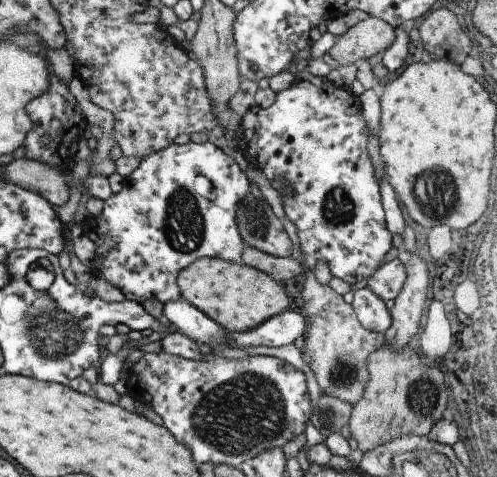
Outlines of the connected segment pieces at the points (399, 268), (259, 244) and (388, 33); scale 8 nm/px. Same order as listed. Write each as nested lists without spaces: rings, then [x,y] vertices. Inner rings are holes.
[[[396,258],[377,267],[366,280],[366,287],[383,302],[393,300],[399,294],[405,277],[405,266]]]
[[[251,193],[244,195],[237,202],[235,220],[237,232],[247,246],[276,257],[290,256],[291,242],[282,221],[275,217],[265,199]]]
[[[370,16],[339,36],[327,51],[326,58],[333,64],[357,65],[373,54],[389,48],[394,38],[394,27],[380,18]]]

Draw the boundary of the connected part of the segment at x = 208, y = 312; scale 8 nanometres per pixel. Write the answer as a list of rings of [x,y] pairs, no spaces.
[[[199,258],[193,260],[189,266],[185,266],[183,270],[177,272],[176,283],[181,298],[228,332],[247,332],[271,316],[287,310],[289,306],[289,298],[283,290],[282,282],[273,280],[256,268],[223,259]]]

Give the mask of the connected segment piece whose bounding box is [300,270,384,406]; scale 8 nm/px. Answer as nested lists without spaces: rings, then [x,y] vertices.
[[[305,270],[304,283],[302,284],[301,300],[307,320],[307,330],[302,335],[304,344],[300,350],[303,362],[307,364],[313,372],[317,386],[319,386],[320,395],[338,398],[351,406],[361,400],[365,384],[369,380],[367,372],[367,356],[373,354],[375,350],[381,348],[384,344],[384,334],[376,333],[363,328],[349,303],[345,303],[340,294],[333,291],[328,284],[320,284],[313,276],[313,270]]]

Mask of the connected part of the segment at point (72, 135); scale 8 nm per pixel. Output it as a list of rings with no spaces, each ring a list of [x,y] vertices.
[[[50,67],[49,88],[25,106],[25,114],[29,116],[33,126],[29,128],[29,132],[22,142],[22,146],[25,148],[24,158],[37,160],[51,168],[59,168],[67,180],[71,176],[71,167],[75,163],[69,154],[69,146],[82,136],[82,131],[85,129],[84,116],[68,88],[69,84],[62,82],[52,74]]]

